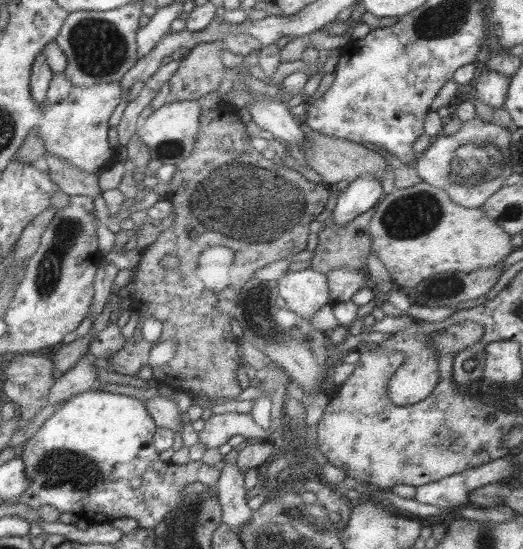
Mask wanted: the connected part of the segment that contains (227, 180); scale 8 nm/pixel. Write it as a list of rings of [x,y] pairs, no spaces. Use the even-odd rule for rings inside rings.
[[[222,99],[208,113],[200,114],[200,127],[189,156],[175,165],[175,172],[168,182],[170,192],[166,199],[174,207],[172,225],[145,249],[141,260],[134,269],[134,304],[132,310],[139,315],[138,325],[149,317],[162,322],[160,337],[157,342],[175,341],[174,357],[164,365],[151,367],[153,377],[158,384],[164,384],[174,390],[200,392],[212,401],[215,399],[235,400],[241,394],[235,377],[238,364],[236,339],[230,332],[230,313],[217,310],[217,302],[223,299],[234,300],[242,286],[253,277],[254,271],[272,263],[290,257],[292,253],[306,247],[309,235],[309,224],[316,215],[323,211],[328,197],[328,186],[325,183],[314,184],[305,180],[296,170],[289,169],[274,159],[266,159],[251,146],[244,124],[237,115],[237,108]],[[224,245],[232,251],[230,265],[198,265],[198,256],[205,247]],[[164,254],[176,254],[179,267],[164,269],[159,259]]]

